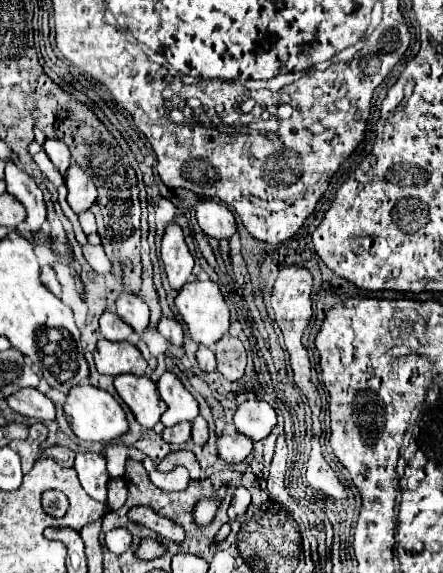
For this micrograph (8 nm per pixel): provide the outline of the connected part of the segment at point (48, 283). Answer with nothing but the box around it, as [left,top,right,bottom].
[40,266,60,296]

